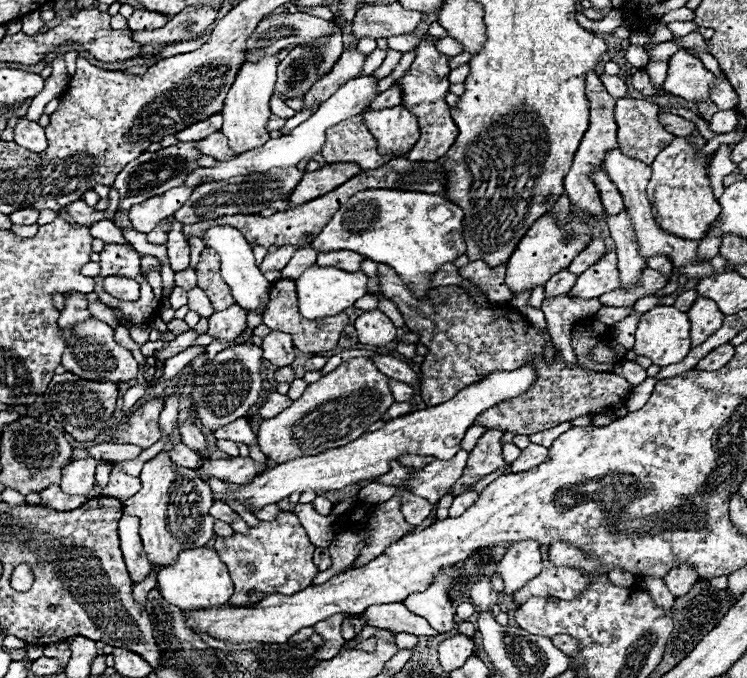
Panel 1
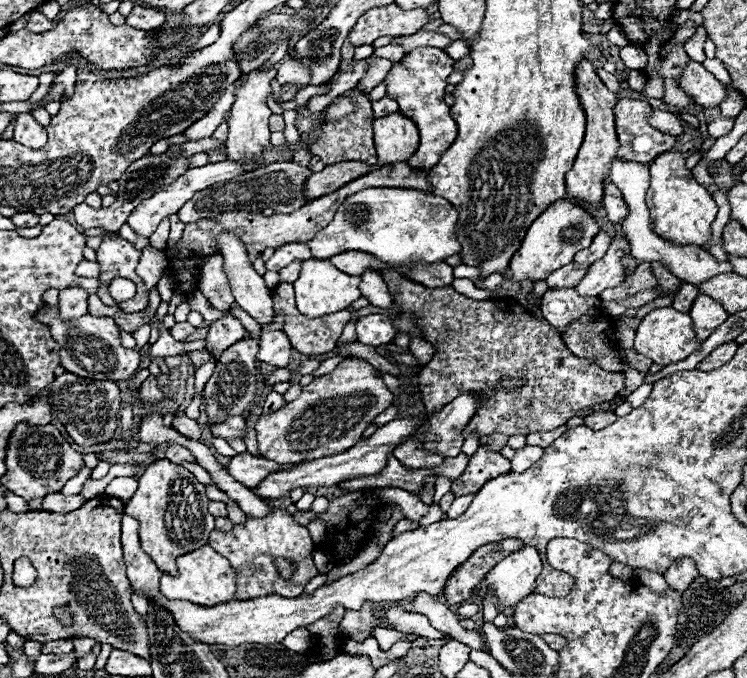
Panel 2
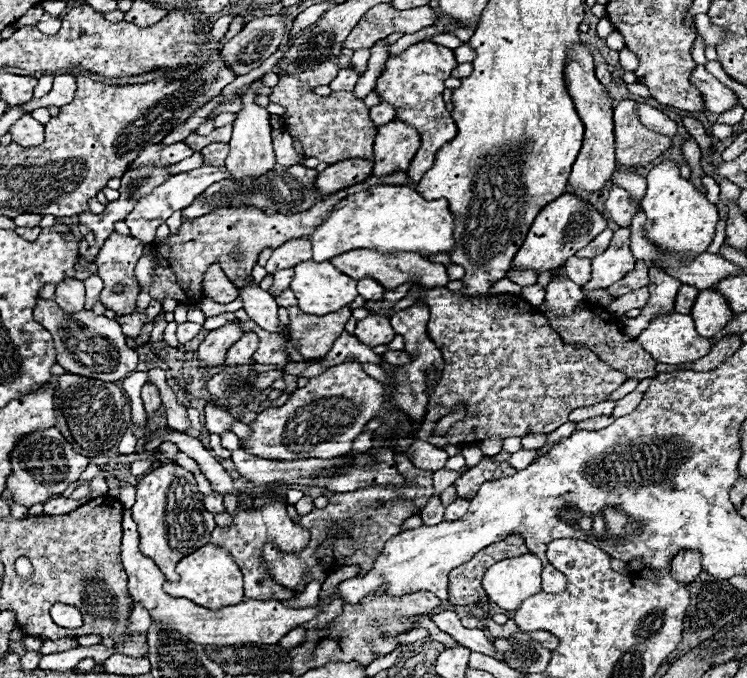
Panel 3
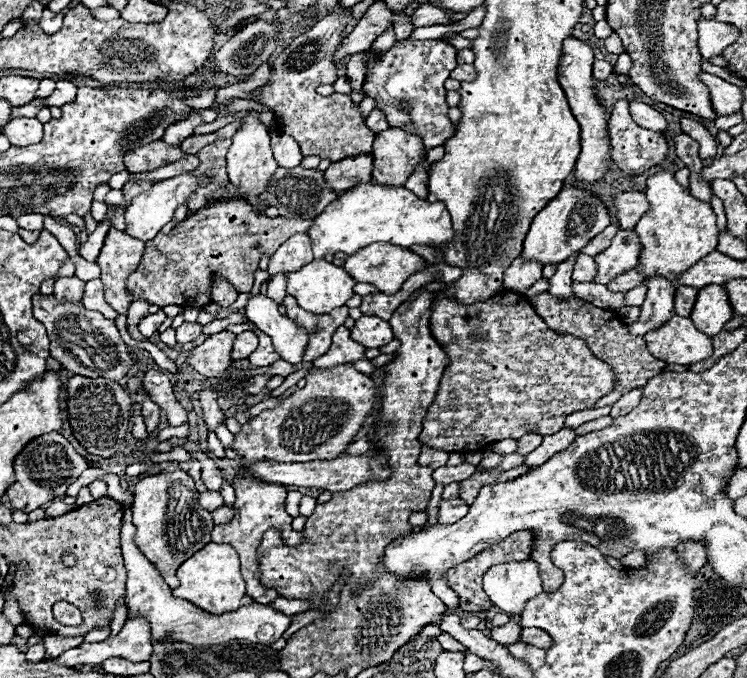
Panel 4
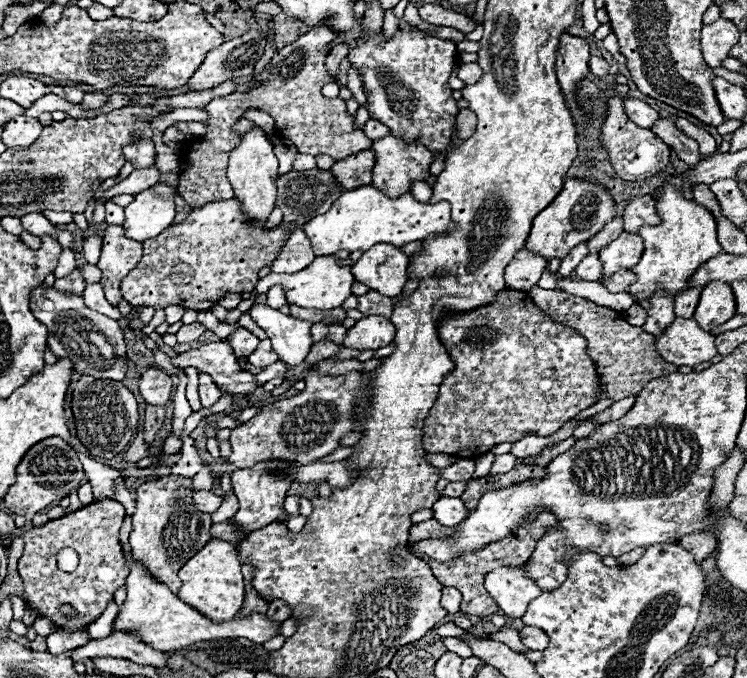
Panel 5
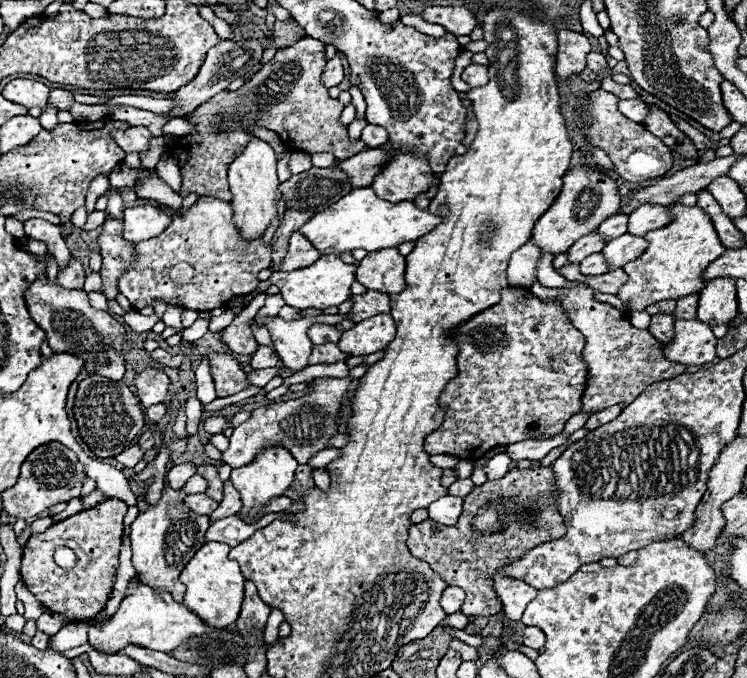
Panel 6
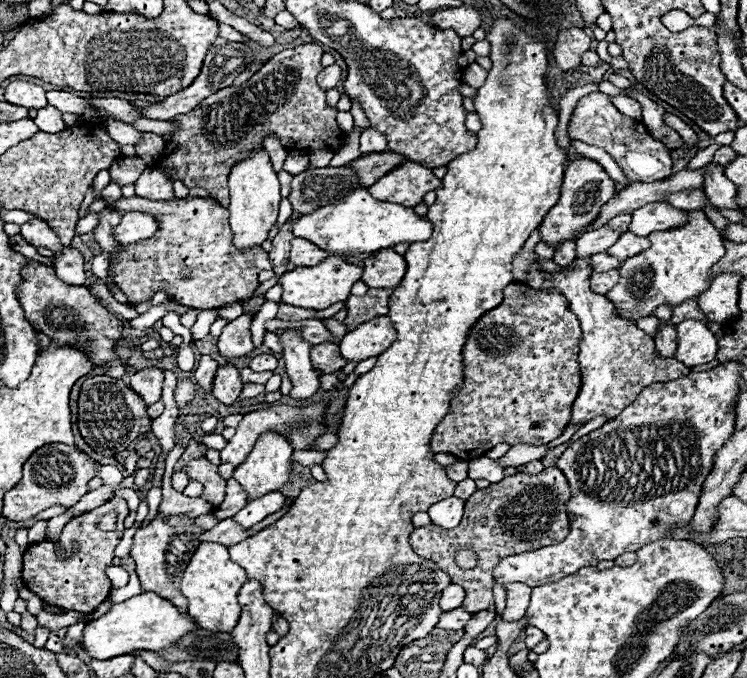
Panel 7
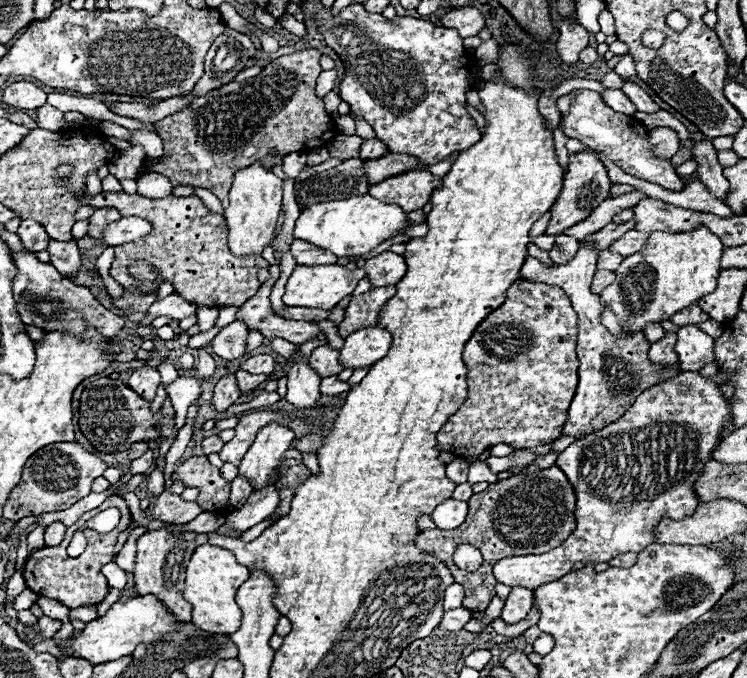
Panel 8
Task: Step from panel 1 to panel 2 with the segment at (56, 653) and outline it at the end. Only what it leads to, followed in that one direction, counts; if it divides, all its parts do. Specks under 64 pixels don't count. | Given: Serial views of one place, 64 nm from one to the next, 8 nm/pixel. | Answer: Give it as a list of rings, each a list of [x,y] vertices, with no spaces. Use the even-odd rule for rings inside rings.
[[[60,640],[60,642],[46,642],[42,646],[42,654],[68,654],[74,650],[72,640]]]

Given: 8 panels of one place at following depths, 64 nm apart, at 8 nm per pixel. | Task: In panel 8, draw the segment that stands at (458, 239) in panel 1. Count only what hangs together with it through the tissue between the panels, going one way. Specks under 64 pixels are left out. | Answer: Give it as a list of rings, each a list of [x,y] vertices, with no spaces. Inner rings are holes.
[[[352,196],[348,200],[332,200],[322,204],[312,204],[304,208],[296,220],[294,236],[298,240],[310,242],[314,246],[320,246],[322,250],[328,250],[336,254],[338,258],[344,256],[358,256],[374,250],[384,240],[394,238],[398,234],[410,236],[410,238],[424,238],[428,232],[426,224],[418,224],[412,228],[406,228],[406,212],[402,212],[396,204],[384,204],[372,196]]]

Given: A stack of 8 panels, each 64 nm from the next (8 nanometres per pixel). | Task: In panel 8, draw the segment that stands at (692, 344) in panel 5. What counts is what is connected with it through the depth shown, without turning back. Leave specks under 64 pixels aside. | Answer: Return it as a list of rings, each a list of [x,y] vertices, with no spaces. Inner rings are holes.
[[[688,324],[676,332],[676,354],[680,360],[682,372],[700,372],[706,364],[714,362],[714,340],[698,330],[696,326]]]

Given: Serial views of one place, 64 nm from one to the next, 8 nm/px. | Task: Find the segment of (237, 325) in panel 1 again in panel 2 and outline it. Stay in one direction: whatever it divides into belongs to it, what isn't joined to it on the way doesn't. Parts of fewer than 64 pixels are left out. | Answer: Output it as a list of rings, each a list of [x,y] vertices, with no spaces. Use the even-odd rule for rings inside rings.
[[[226,314],[222,320],[210,326],[204,350],[210,352],[214,358],[218,358],[228,346],[244,338],[244,334],[246,334],[246,328],[240,324],[240,320],[234,318],[232,314]]]

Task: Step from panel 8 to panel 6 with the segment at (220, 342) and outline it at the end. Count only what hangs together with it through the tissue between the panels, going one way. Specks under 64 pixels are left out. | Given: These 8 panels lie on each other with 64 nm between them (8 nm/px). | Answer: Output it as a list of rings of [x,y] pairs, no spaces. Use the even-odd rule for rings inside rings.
[[[258,294],[254,300],[250,300],[248,306],[244,306],[244,310],[232,320],[232,324],[228,328],[224,328],[222,342],[228,348],[228,352],[240,352],[240,354],[256,352],[258,342],[252,336],[250,322],[254,320],[254,316],[260,310],[260,306],[264,304],[264,300],[266,300],[266,294]]]

